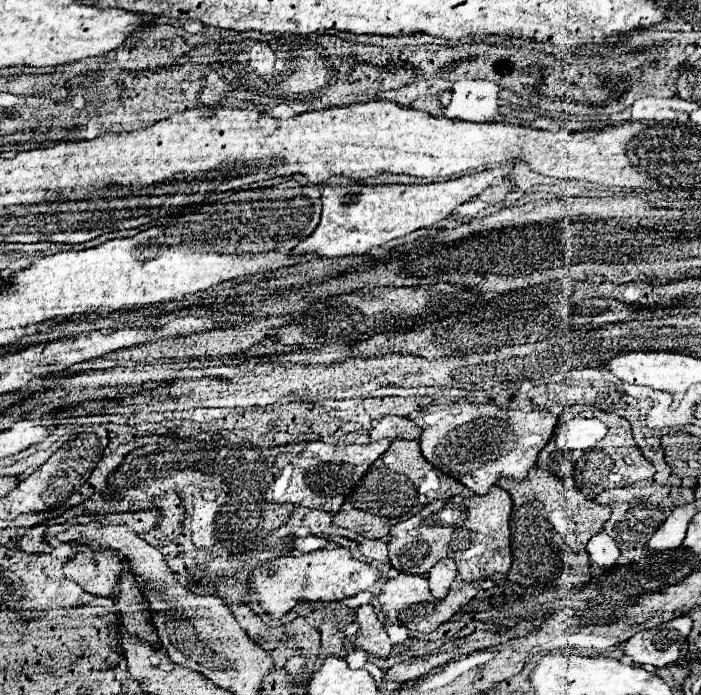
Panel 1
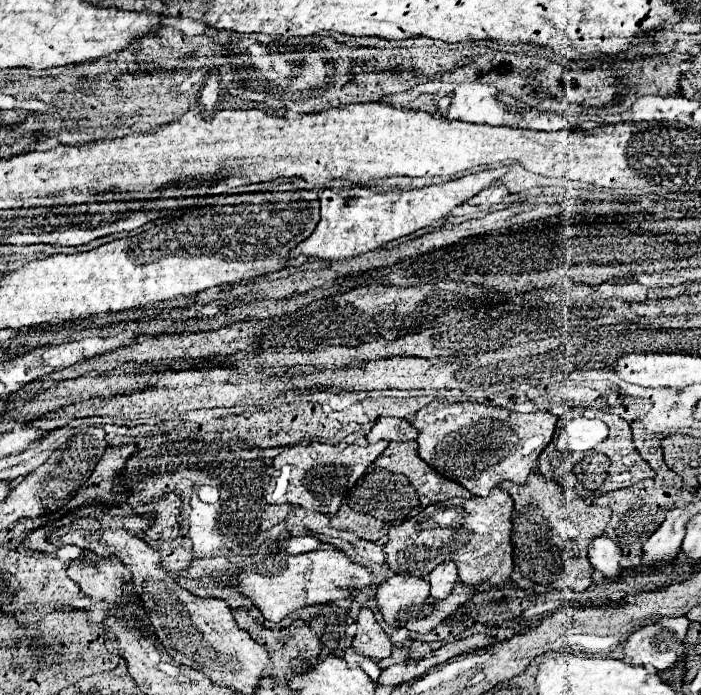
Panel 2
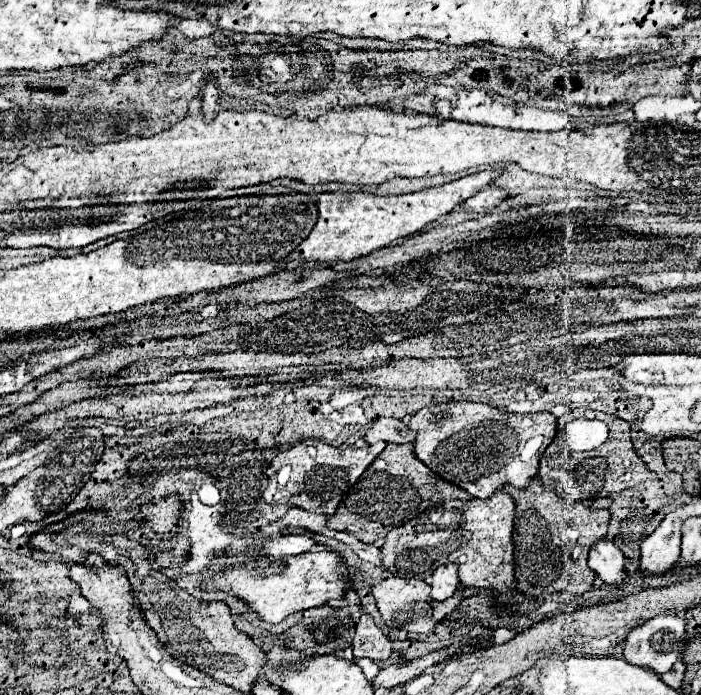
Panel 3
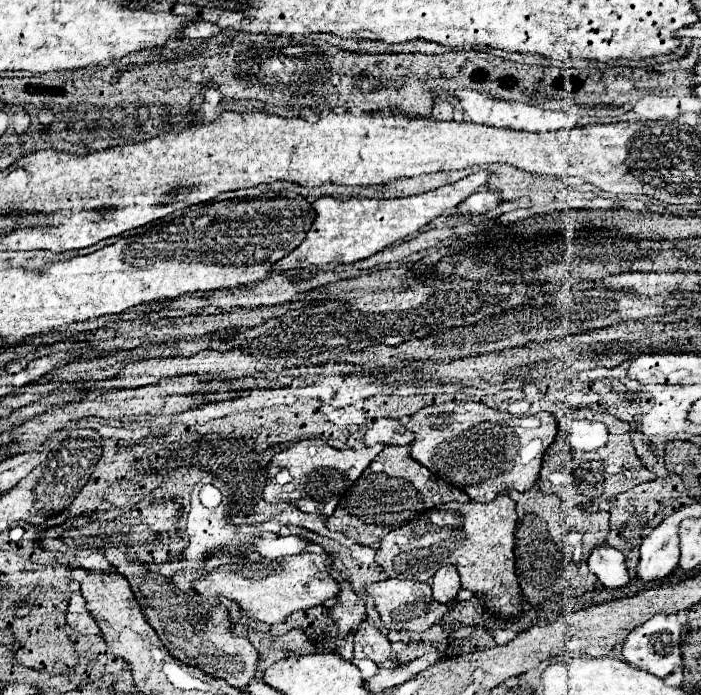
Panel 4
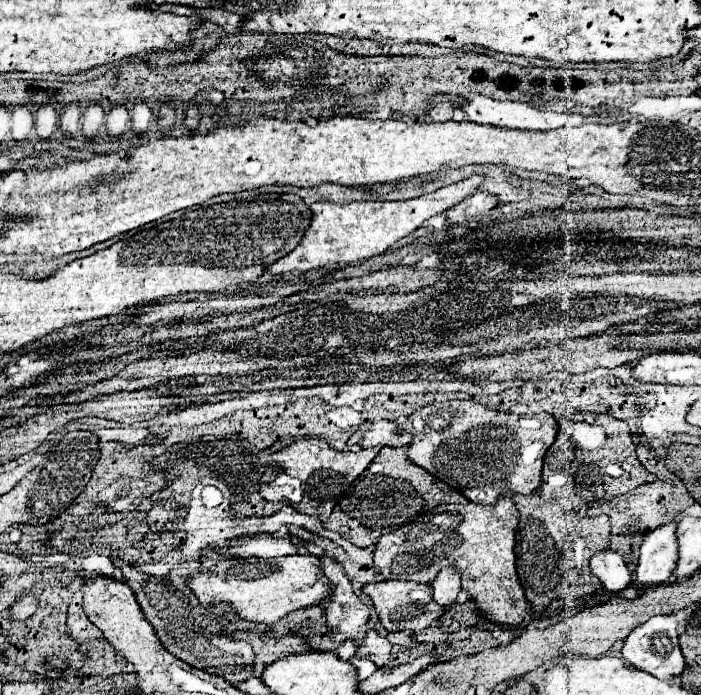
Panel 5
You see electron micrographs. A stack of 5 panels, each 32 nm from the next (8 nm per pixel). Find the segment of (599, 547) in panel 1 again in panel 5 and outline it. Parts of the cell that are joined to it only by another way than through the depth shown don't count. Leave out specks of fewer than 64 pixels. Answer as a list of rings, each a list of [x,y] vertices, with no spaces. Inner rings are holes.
[[[604,548],[600,552],[596,552],[592,558],[590,558],[590,572],[604,584],[606,590],[610,592],[618,592],[618,590],[624,590],[630,580],[632,580],[632,574],[630,570],[626,568],[624,564],[624,558],[610,550],[610,548]]]

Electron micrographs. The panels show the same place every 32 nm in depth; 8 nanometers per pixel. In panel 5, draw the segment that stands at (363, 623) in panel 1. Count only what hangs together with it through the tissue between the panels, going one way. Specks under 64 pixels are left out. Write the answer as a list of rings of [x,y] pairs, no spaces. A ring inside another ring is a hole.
[[[368,628],[366,636],[356,640],[356,658],[368,658],[378,668],[390,662],[390,652],[392,644],[384,636],[380,636],[374,628]]]

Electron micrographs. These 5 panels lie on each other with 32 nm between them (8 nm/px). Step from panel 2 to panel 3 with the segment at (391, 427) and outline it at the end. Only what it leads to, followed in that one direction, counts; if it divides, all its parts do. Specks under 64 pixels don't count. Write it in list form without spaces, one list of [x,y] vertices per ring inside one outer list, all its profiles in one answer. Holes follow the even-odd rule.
[[[378,418],[364,436],[368,444],[376,444],[380,440],[406,444],[406,442],[414,442],[414,438],[416,438],[416,432],[398,418]]]

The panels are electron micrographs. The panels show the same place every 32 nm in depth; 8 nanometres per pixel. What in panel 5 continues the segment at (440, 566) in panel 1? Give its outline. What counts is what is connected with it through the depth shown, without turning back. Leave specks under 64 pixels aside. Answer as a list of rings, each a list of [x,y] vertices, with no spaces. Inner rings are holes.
[[[446,566],[438,572],[436,580],[430,586],[434,590],[434,600],[440,606],[450,606],[456,602],[456,596],[460,592],[460,574],[456,572],[456,568]]]

